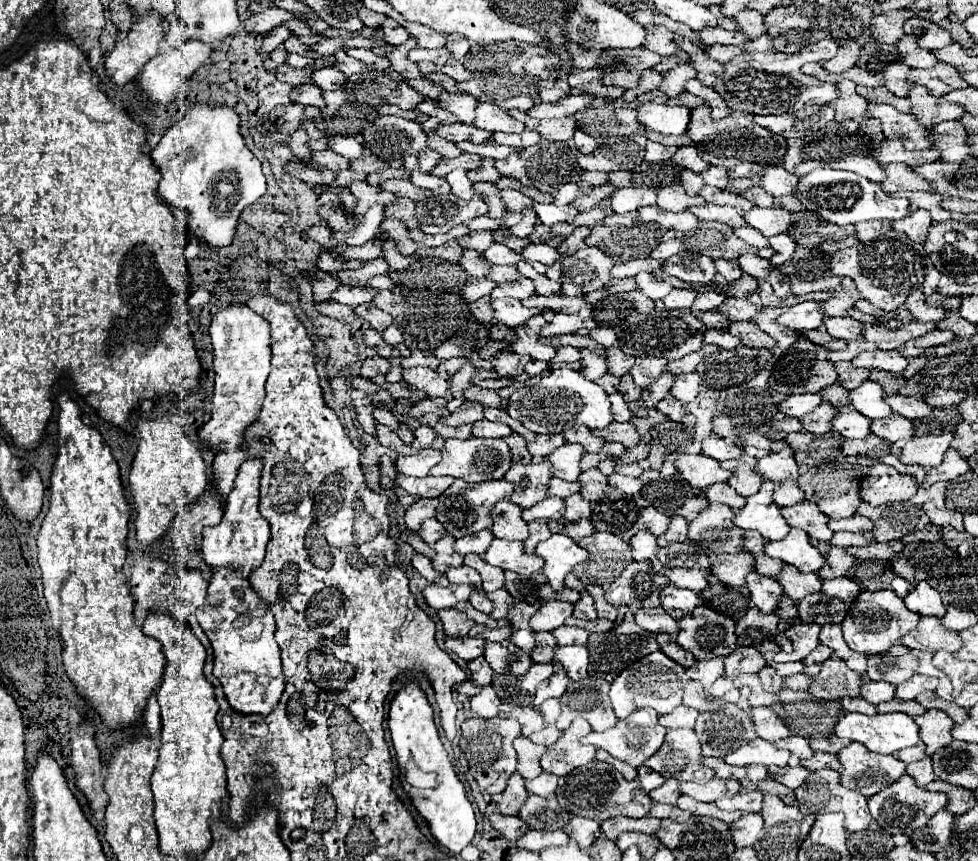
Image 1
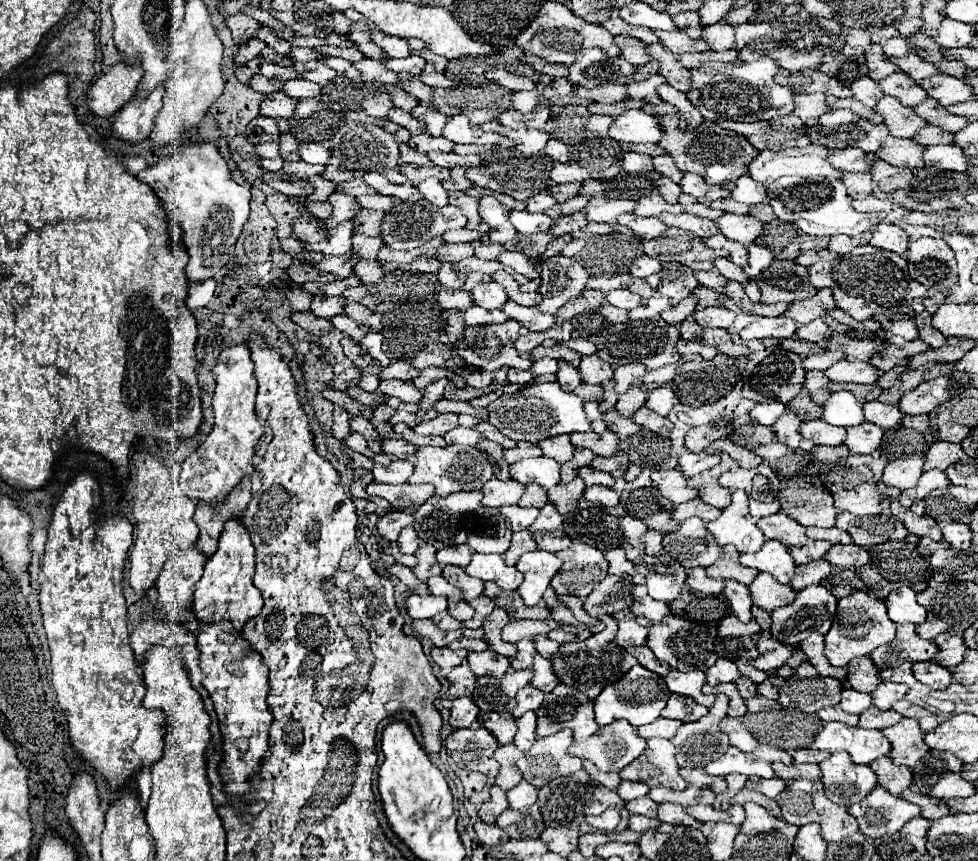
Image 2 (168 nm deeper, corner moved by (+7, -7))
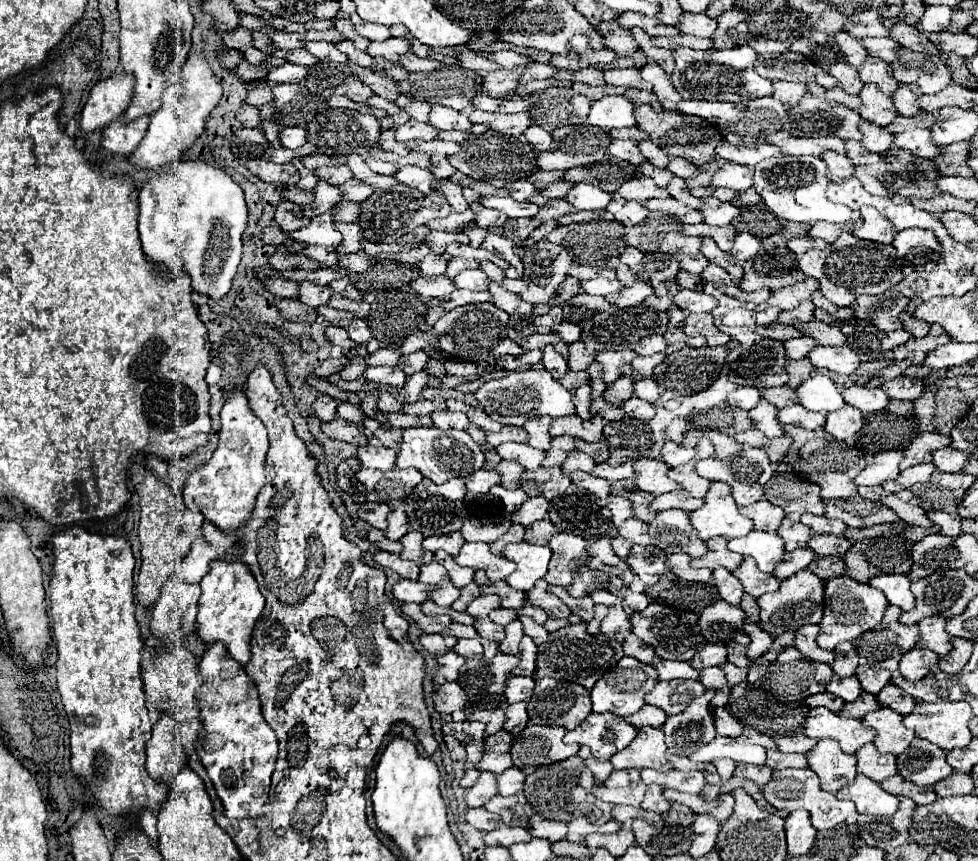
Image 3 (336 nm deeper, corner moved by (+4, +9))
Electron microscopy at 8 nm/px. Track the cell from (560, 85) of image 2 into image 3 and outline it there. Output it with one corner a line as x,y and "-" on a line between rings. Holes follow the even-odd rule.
532,62
526,67
521,79
526,80
528,76
538,80
548,79
552,78
557,72
558,70
548,63

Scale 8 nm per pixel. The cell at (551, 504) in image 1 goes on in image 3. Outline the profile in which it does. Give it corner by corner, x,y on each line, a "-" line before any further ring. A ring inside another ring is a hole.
494,486
494,488
490,488
490,492
504,502
506,512
516,512
528,500
528,494
522,488
518,488
518,490
506,490
502,486

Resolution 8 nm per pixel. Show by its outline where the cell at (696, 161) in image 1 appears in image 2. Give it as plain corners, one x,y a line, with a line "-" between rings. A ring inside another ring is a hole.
663,154
663,156
655,156
653,158
653,168
661,174
661,176
667,176
671,178
673,182
679,182
683,178
683,172
679,172
679,168
675,166
673,158
669,154

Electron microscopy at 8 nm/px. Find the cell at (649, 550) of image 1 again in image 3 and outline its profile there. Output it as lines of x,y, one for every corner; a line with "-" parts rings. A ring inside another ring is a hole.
600,538
600,540
596,540
594,544
588,546
588,552
590,552
590,556
592,556
592,560
588,562
588,566
594,568
594,570
602,570
604,566
616,566
616,568
618,568
618,564
628,566
626,560
622,560
622,558
618,558
618,556
614,554
612,540
610,540
610,538

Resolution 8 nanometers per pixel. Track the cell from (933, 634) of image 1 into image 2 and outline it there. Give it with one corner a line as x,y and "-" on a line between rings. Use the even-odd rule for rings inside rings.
901,624
897,626
895,640
891,640
891,644
887,646
875,648
875,652
869,654
869,658
879,670
885,670
901,666
903,660
905,662
933,660
937,652
939,648
931,644
931,640
923,640
915,634
915,624

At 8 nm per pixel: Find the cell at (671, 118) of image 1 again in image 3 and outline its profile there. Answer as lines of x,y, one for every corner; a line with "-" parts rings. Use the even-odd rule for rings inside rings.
604,96
592,102
588,122
604,130
636,126
634,104
626,96

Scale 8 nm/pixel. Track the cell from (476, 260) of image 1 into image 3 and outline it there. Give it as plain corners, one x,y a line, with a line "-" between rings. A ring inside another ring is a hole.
428,254
422,262
420,262
420,272
428,274
428,276
440,276
444,274
448,268
448,258
444,254

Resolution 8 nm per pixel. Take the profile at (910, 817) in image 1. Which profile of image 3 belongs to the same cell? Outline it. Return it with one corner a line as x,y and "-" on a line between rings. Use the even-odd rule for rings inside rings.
858,774
852,784
838,792
842,800
852,800
860,814
892,816
898,810
898,796
886,792
878,782

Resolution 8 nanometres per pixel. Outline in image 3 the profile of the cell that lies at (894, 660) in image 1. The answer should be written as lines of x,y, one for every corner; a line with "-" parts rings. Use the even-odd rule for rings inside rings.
842,642
842,644
838,644
838,650
834,650
834,652
836,652
836,660
834,660
832,670
836,672
836,676
840,676
840,678
854,676
856,668
858,668
858,660
860,660
854,644

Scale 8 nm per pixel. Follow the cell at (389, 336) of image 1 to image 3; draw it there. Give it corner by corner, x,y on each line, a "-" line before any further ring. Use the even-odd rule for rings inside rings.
356,318
356,320
350,324
348,334
350,334
358,344
368,344
368,352
370,352
370,354
372,354
372,352
376,352
376,350
380,348
380,342
372,336
370,328
368,328
368,326
366,326
366,322
364,322
364,320
360,320
360,318

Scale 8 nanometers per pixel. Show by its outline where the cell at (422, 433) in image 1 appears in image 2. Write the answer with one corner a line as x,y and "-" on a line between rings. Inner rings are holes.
397,438
397,440
383,440
381,448
385,454
395,456
399,460
415,460
415,446

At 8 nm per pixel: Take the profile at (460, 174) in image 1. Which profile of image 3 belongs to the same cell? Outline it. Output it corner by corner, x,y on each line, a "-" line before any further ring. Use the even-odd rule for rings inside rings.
402,166
398,168
398,172
394,174
398,178
398,182
402,184
408,184
424,194
430,194
432,192
432,178
434,174
426,168
418,168
418,166

